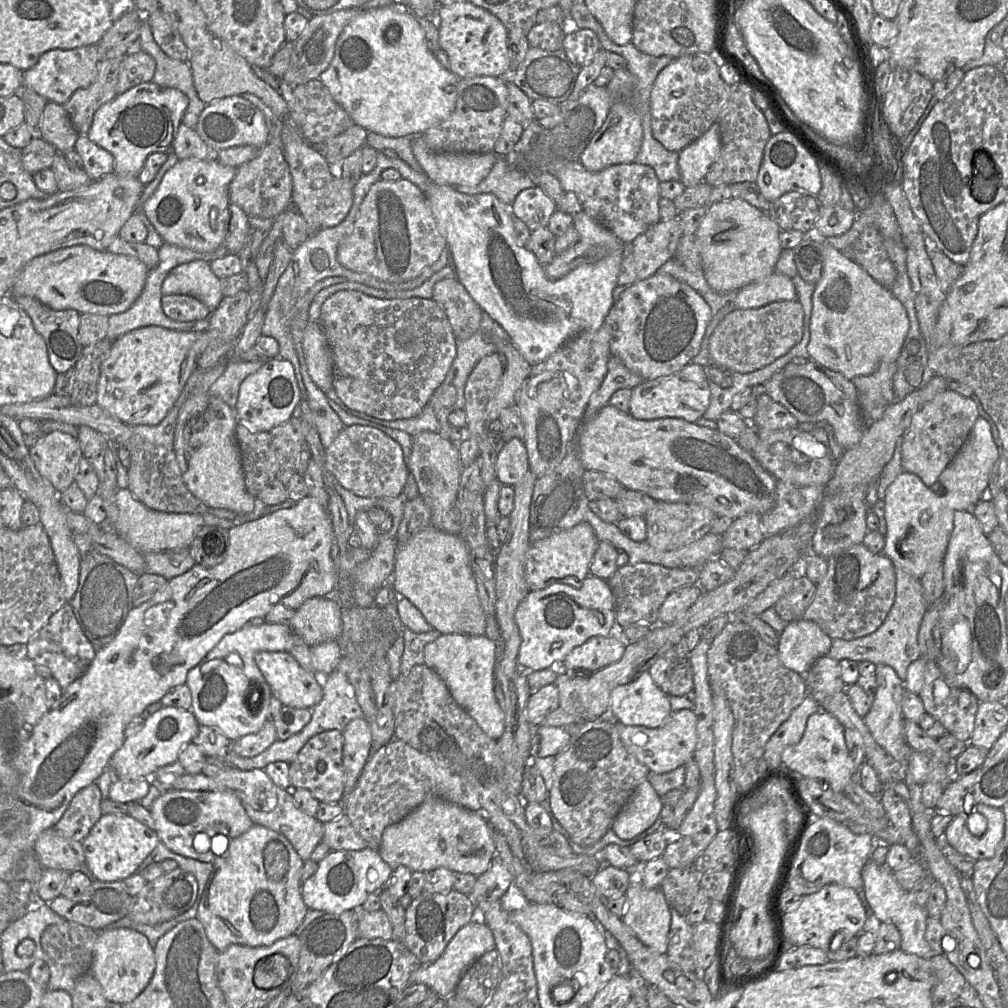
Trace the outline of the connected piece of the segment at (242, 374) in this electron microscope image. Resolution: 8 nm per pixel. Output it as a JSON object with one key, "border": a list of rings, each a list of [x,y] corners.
{"border":[[[229,360],[223,374],[211,385],[208,392],[235,408],[242,381],[256,372],[264,363]]]}

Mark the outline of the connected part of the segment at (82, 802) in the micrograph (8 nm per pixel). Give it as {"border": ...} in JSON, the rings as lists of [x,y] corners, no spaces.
{"border":[[[95,783],[83,788],[72,798],[67,810],[54,826],[55,831],[66,839],[82,842],[103,815],[102,800]]]}

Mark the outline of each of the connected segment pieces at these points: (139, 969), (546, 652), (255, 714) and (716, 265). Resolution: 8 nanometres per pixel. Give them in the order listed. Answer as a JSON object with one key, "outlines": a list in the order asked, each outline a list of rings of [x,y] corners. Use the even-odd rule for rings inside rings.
{"outlines":[[[[123,927],[98,930],[90,972],[100,983],[107,1001],[125,1004],[134,1000],[149,984],[155,967],[154,948],[142,933]]],[[[588,575],[579,589],[554,584],[540,591],[530,591],[515,612],[521,644],[518,664],[526,671],[556,668],[576,647],[594,636],[609,636],[616,622],[615,603],[608,582]]],[[[264,623],[261,626],[248,624],[235,633],[225,635],[204,659],[187,674],[186,685],[192,695],[191,711],[198,723],[219,730],[232,742],[243,736],[257,733],[267,721],[273,694],[255,662],[255,655],[262,651],[288,652],[291,636],[292,630],[290,627],[270,623]]],[[[741,198],[710,203],[694,234],[709,286],[717,292],[739,291],[770,276],[783,250],[780,233],[780,227],[766,212]]]]}

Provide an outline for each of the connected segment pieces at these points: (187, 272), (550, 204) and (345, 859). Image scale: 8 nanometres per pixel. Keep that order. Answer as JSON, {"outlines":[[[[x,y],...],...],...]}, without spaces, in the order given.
{"outlines":[[[[193,260],[173,268],[162,284],[162,295],[190,295],[203,302],[211,310],[224,297],[220,278],[212,271],[210,263]]],[[[538,185],[521,191],[511,205],[513,215],[523,221],[531,232],[547,226],[556,209],[556,203]]],[[[377,850],[330,851],[318,863],[316,872],[301,885],[302,899],[308,909],[320,910],[325,913],[339,914],[360,907],[368,895],[382,890],[383,884],[392,873],[391,867],[382,860]]]]}

